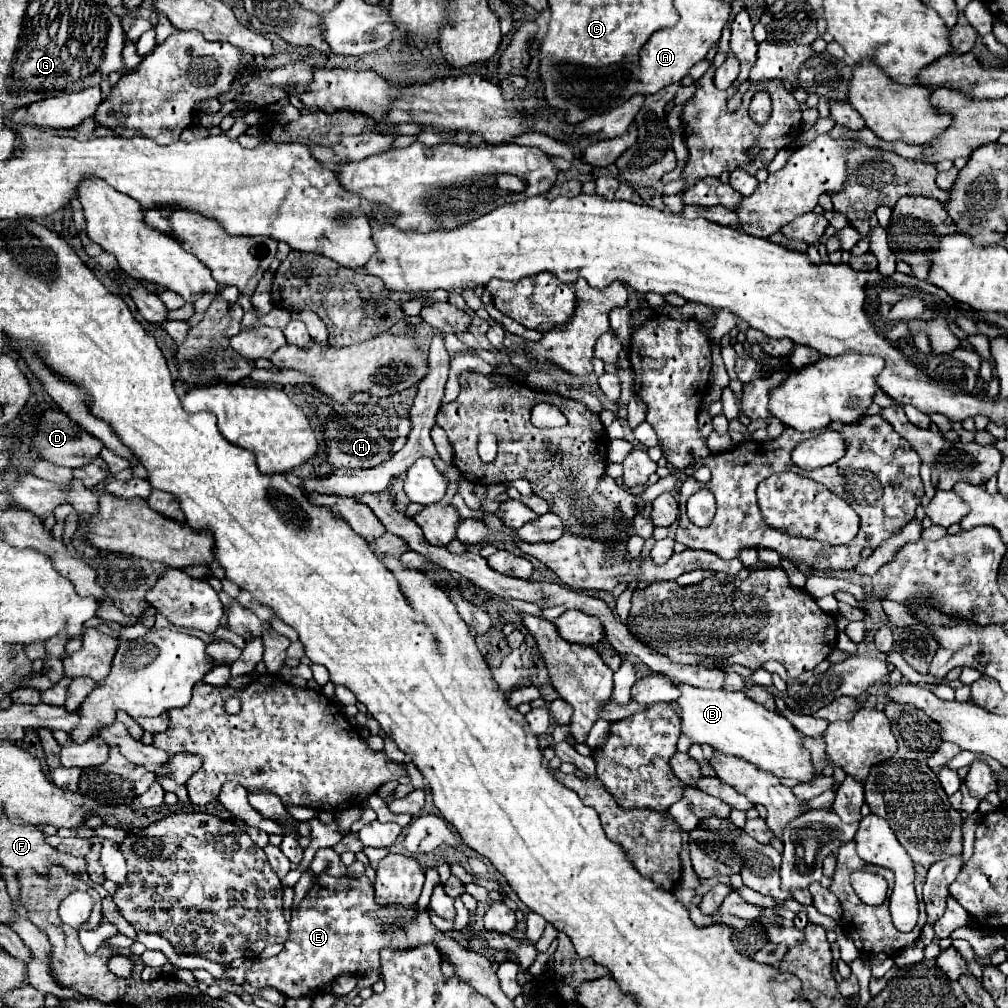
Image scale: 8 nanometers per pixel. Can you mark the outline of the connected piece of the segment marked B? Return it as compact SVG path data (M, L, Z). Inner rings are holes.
M679 684L681 698L677 700L683 708L681 726L683 732L697 744L709 744L723 754L733 754L739 758L749 760L751 764L759 766L761 770L773 772L777 778L793 778L797 782L811 782L815 778L815 768L811 762L811 754L803 748L803 736L795 730L785 716L779 712L771 712L765 706L751 702L743 692L725 692L725 690L703 690L689 684Z

